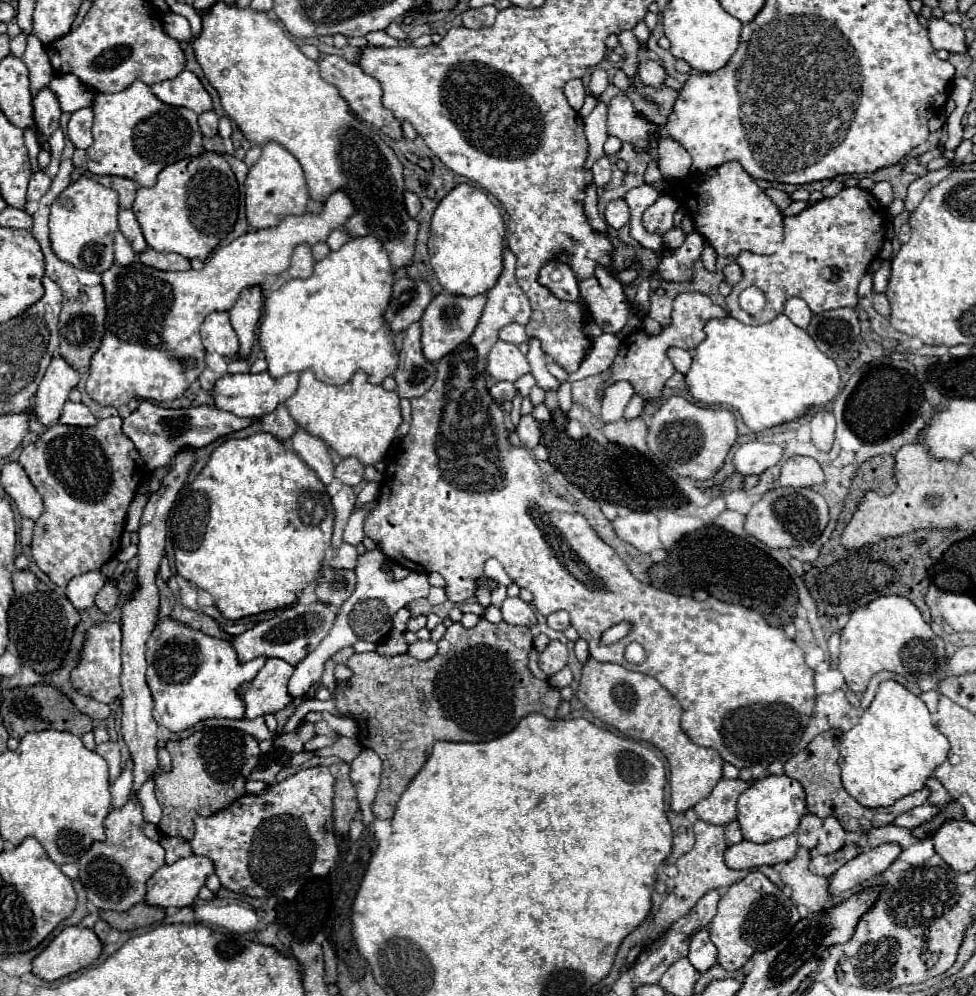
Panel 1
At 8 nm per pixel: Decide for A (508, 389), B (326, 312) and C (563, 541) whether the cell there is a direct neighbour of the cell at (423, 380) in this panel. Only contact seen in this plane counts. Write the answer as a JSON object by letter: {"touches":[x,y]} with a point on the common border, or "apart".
{"A":"apart","B":{"touches":[397,365]},"C":{"touches":[430,386]}}

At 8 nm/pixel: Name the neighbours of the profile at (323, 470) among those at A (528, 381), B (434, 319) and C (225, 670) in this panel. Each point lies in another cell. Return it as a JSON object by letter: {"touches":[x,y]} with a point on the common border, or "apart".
{"A":"apart","B":"apart","C":"apart"}

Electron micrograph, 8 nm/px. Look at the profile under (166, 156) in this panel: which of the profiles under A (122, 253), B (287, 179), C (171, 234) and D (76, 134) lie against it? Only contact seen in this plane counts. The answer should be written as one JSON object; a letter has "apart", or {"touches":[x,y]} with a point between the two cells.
{"A":"apart","B":"apart","C":{"touches":[169,165]},"D":{"touches":[91,128]}}

